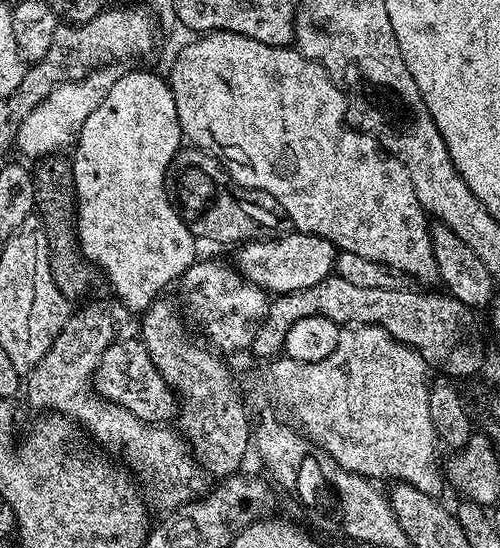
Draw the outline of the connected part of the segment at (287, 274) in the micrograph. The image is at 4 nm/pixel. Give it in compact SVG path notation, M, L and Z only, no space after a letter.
M291 231L270 241L248 241L238 251L238 261L236 260L238 272L247 277L253 285L265 289L270 295L291 293L300 291L304 287L312 287L312 283L320 283L334 273L336 256L334 244L311 233Z

